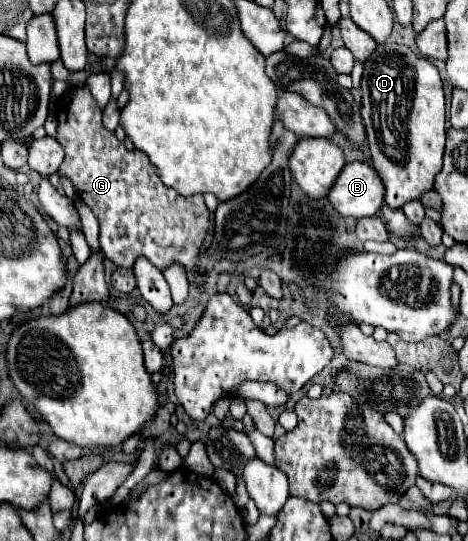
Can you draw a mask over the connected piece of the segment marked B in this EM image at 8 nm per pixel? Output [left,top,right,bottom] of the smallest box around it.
[327,162,385,218]

